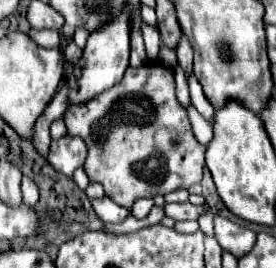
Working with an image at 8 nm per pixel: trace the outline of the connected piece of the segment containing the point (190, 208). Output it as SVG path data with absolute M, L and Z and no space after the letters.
M189 201L185 203L167 203L165 205L165 215L167 217L173 217L175 221L185 221L185 219L199 219L201 215L205 215L205 207L197 207L197 205L191 205Z

